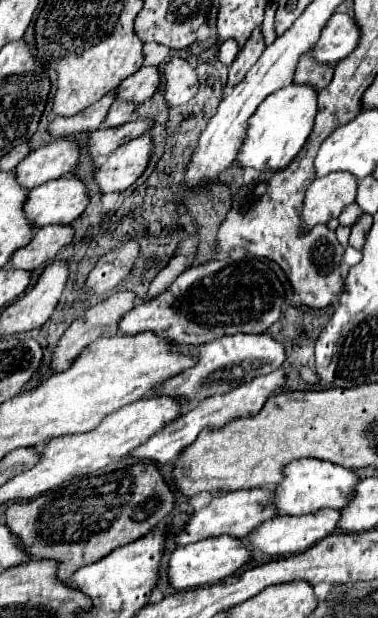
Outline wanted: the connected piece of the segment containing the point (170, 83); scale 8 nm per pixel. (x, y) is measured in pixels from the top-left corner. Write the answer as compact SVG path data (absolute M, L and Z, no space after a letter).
M174 57L168 65L164 65L162 75L166 77L166 101L170 107L184 105L198 93L196 71L186 59Z

